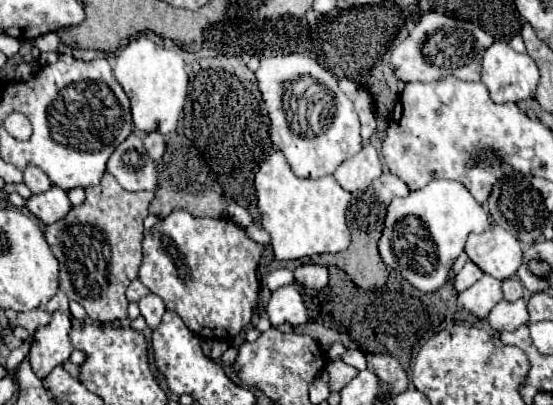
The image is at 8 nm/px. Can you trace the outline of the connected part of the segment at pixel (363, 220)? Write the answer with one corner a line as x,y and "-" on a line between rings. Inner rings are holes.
366,189
366,191
358,191
352,195
352,201
348,205
348,227
350,227
350,233
352,233
352,243
346,251
340,251
336,255
314,255
310,261
312,263
318,263
318,265
324,265
324,267
330,267
330,265
336,265
340,269
344,269
348,273
348,277
362,289
368,289
368,291
374,291
374,289
380,289
386,285
388,281
388,269
378,253
378,239
382,235
382,229
384,229
384,219
386,219
386,205
382,201
378,201
378,197
374,195
372,189

